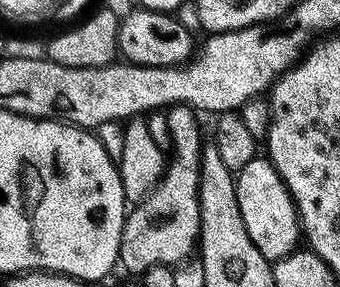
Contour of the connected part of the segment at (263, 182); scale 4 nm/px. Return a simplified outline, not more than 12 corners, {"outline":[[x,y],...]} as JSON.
{"outline":[[271,159],[235,174],[249,240],[274,264],[301,242],[299,214]]}

